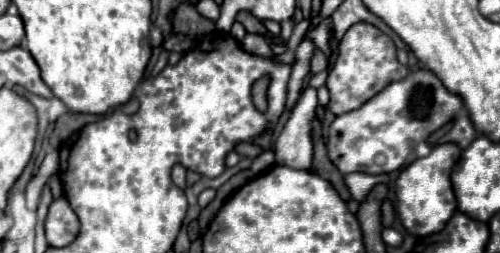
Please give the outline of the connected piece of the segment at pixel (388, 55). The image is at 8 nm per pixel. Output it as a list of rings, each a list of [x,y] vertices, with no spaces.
[[[363,22],[353,24],[339,44],[337,62],[327,78],[327,88],[331,92],[329,110],[335,116],[355,110],[361,104],[365,104],[371,96],[375,96],[379,90],[383,90],[389,82],[405,78],[409,74],[409,70],[407,70],[407,66],[399,64],[395,52],[397,52],[397,48],[387,34],[383,34],[381,30],[377,30],[371,24],[363,24]]]

